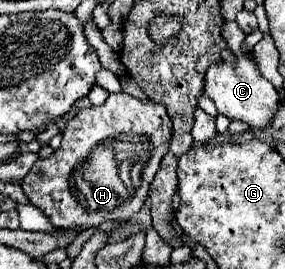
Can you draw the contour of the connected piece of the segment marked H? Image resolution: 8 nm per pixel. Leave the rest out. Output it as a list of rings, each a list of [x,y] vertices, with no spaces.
[[[113,93],[103,105],[81,109],[61,133],[63,141],[49,159],[37,159],[23,179],[23,191],[29,201],[39,207],[47,219],[59,229],[85,231],[105,221],[125,221],[133,217],[145,203],[149,185],[165,157],[171,141],[171,119],[165,107],[153,99],[141,101],[127,93]]]

